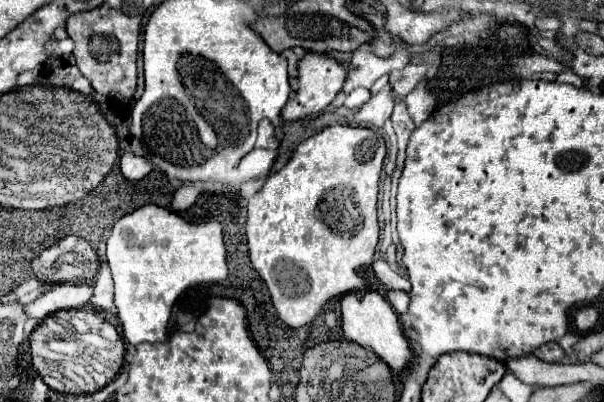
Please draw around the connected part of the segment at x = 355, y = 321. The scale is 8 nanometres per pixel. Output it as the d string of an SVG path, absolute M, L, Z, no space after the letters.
M373 290L349 292L341 300L341 314L343 314L343 334L361 346L371 346L373 352L381 356L381 360L385 360L393 372L401 372L411 362L411 348L407 338L403 336L397 314L381 294Z

